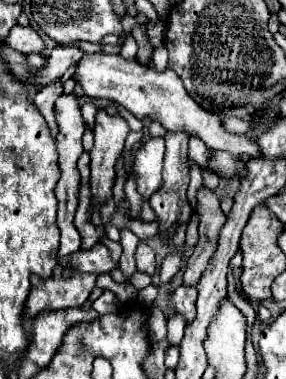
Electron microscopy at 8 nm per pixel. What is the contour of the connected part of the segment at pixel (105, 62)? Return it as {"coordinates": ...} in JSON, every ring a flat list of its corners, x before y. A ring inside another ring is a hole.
{"coordinates":[[94,52,94,54,82,54,82,58,76,62,76,70,72,78,82,86,88,98,98,100,112,100,120,102,128,112,132,112,138,120,144,116,150,116,152,120,158,120,166,130,182,130,190,136,198,136,204,140,204,144,212,150,224,150,230,154,248,154,248,156,258,156,258,142,246,134,232,134,222,128,220,120,200,108,192,96,186,92,180,76,174,74,174,70,164,70,158,72,150,66,142,66,138,60,126,60,120,54,104,54,104,52]]}

